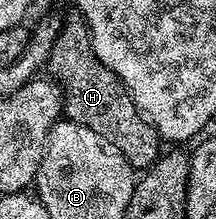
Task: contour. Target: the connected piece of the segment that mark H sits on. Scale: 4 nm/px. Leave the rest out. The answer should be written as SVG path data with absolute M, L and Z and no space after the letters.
M74 18L62 25L53 42L52 52L48 56L46 71L50 79L58 84L63 91L63 111L66 119L77 122L81 126L89 126L93 134L101 134L136 170L146 170L159 159L161 155L161 137L147 117L136 108L133 98L128 94L127 87L97 58L91 45L91 30L82 19Z

